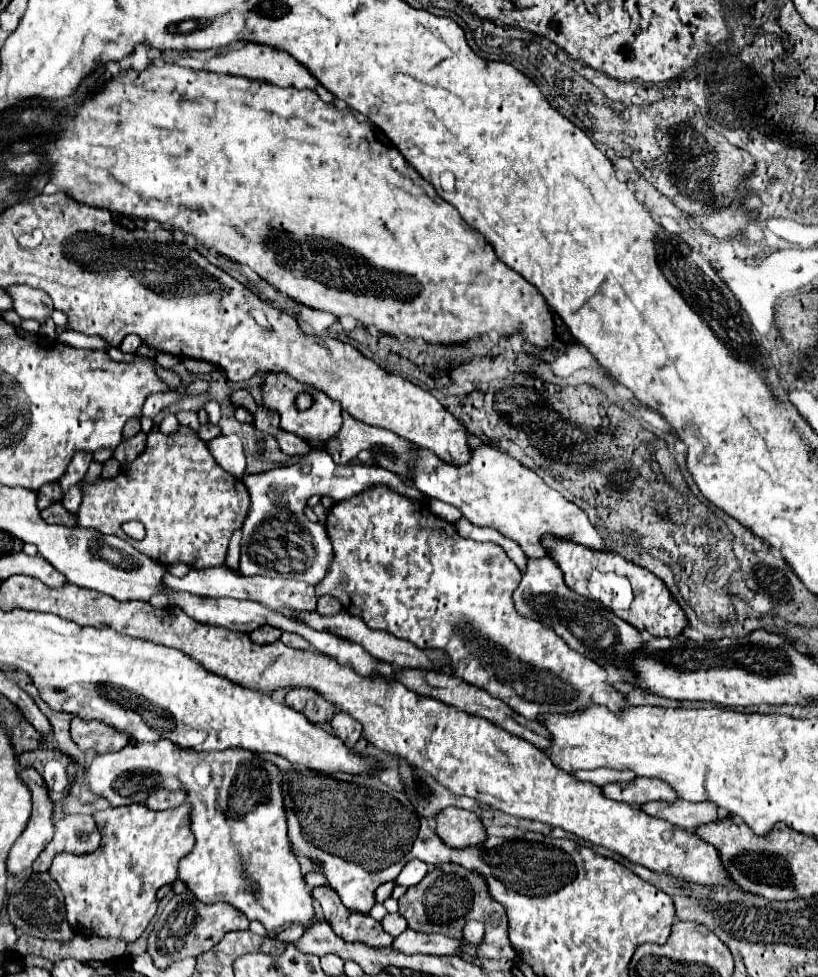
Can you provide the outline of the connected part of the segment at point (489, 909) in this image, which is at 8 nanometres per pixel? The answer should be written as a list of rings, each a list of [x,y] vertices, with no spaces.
[[[446,864],[436,866],[432,872],[428,872],[420,884],[408,888],[408,892],[398,900],[400,914],[408,920],[408,926],[412,930],[428,934],[440,932],[454,940],[462,940],[462,926],[466,924],[466,920],[480,920],[486,926],[486,940],[476,948],[476,956],[514,960],[516,952],[508,940],[508,918],[504,906],[488,896],[488,890],[484,890],[484,880],[480,880],[476,872],[464,870],[464,874],[460,874],[458,870],[462,868],[456,864]]]

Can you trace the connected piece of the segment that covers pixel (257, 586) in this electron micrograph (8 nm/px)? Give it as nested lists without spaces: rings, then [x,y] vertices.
[[[208,568],[208,570],[190,570],[186,576],[176,578],[170,572],[164,574],[162,580],[164,590],[170,592],[190,592],[194,596],[204,596],[204,598],[238,598],[238,600],[254,600],[260,604],[266,604],[268,608],[276,612],[292,612],[292,610],[314,610],[316,608],[316,592],[314,586],[302,580],[294,578],[268,578],[268,576],[240,576],[236,572],[228,572],[228,568]]]

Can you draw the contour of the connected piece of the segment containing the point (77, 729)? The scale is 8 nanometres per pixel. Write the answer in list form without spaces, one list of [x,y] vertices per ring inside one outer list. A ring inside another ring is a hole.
[[[78,716],[72,718],[70,736],[82,752],[90,750],[96,754],[118,752],[128,744],[128,736],[116,732],[114,728],[108,728],[108,724],[100,724],[98,720],[80,720]]]

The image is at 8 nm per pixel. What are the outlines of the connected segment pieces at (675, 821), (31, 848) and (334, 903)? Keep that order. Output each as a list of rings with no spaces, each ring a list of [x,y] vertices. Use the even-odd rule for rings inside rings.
[[[674,800],[674,802],[648,802],[640,806],[642,812],[654,818],[662,818],[670,822],[676,828],[684,830],[694,830],[700,824],[718,820],[718,810],[714,804],[690,804],[684,800]]]
[[[22,768],[18,776],[32,794],[32,814],[28,818],[24,832],[10,850],[6,864],[12,874],[30,868],[32,862],[38,858],[38,854],[46,848],[48,840],[52,840],[54,832],[54,822],[52,822],[54,804],[48,796],[46,782],[34,768]]]
[[[318,886],[312,890],[312,898],[320,904],[326,922],[334,928],[338,936],[348,942],[362,942],[372,948],[386,948],[394,938],[382,932],[380,924],[368,914],[352,912],[342,902],[336,890],[330,886]]]

